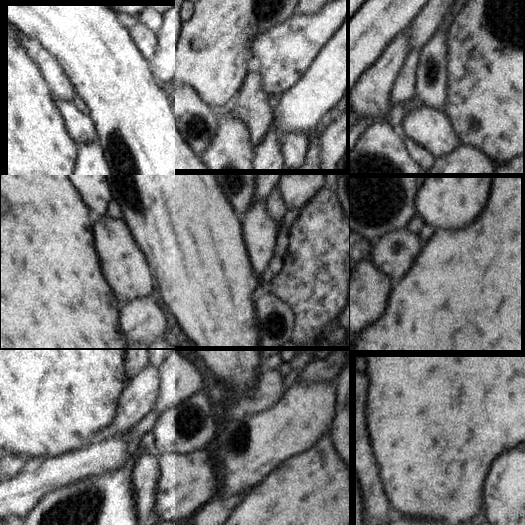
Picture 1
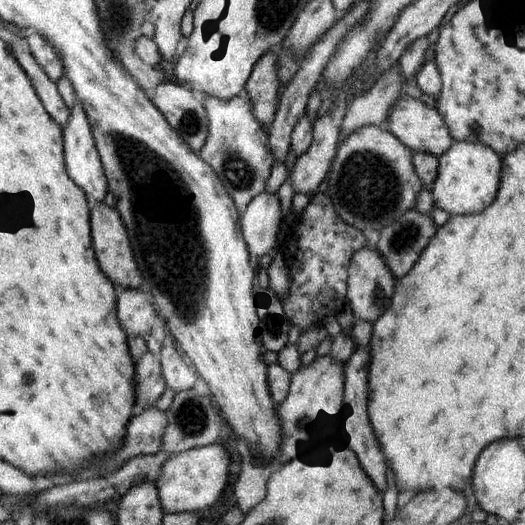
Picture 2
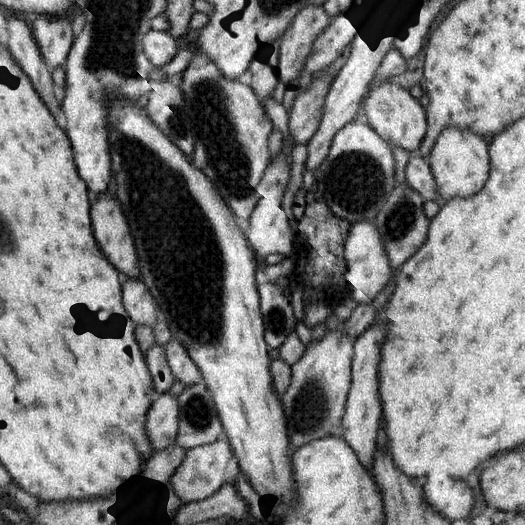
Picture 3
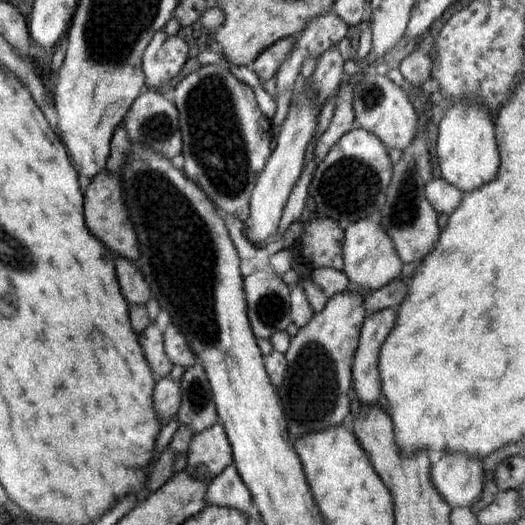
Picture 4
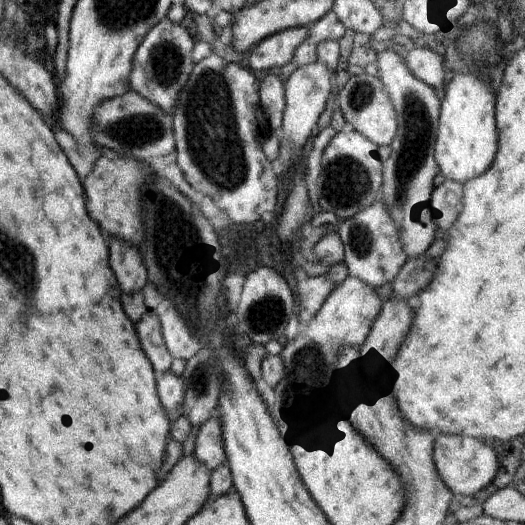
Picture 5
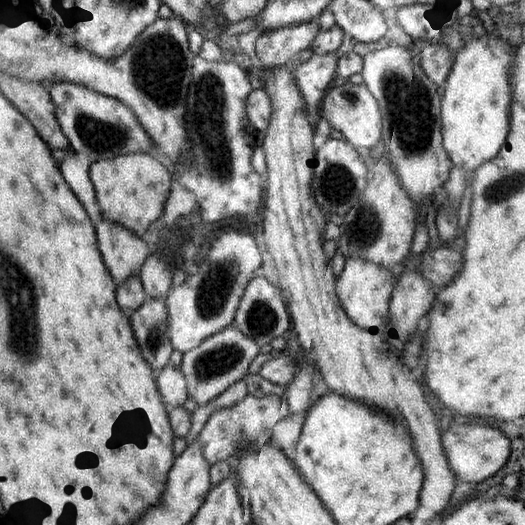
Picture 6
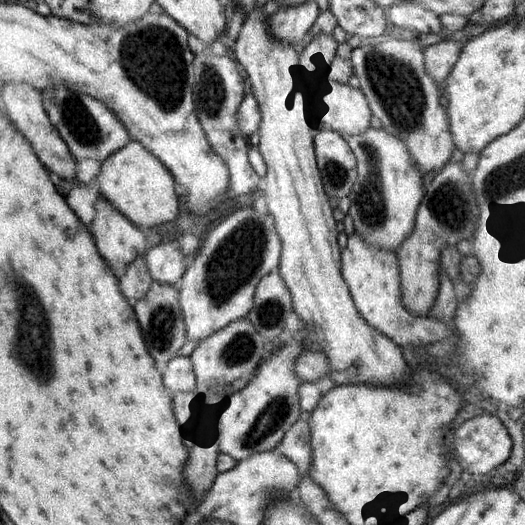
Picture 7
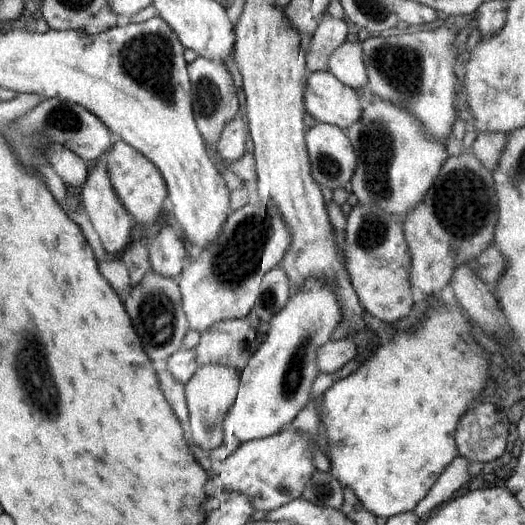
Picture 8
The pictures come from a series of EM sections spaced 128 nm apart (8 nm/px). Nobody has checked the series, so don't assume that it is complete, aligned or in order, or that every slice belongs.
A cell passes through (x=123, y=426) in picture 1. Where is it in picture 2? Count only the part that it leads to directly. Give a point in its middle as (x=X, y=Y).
(x=150, y=380)

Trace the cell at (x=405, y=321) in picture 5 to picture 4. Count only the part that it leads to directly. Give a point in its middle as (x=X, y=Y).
(x=365, y=372)

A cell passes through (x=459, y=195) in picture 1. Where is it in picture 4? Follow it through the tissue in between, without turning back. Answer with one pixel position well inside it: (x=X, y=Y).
(x=468, y=150)

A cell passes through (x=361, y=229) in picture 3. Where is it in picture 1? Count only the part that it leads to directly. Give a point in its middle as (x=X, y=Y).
(x=367, y=293)

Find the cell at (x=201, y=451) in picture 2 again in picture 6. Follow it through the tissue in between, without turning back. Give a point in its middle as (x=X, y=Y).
(x=252, y=420)

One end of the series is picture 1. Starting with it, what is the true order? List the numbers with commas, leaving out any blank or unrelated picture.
1, 2, 3, 4, 5, 6, 7, 8

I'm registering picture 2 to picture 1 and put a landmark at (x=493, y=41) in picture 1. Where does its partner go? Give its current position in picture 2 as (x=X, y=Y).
(x=497, y=43)

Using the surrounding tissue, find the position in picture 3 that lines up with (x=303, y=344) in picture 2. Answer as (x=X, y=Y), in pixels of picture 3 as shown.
(x=308, y=341)

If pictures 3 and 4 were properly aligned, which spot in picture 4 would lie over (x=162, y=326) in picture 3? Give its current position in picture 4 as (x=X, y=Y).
(x=158, y=319)

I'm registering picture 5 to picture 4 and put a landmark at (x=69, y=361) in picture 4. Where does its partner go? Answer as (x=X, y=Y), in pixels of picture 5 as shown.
(x=68, y=362)

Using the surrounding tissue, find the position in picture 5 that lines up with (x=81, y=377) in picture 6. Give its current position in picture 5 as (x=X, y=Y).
(x=83, y=372)

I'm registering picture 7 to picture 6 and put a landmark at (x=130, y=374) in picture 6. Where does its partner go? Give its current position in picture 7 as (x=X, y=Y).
(x=135, y=370)

